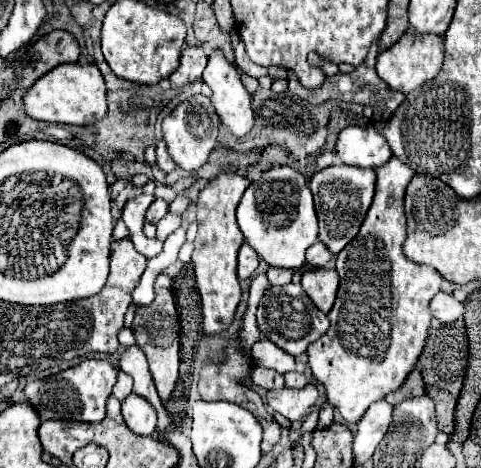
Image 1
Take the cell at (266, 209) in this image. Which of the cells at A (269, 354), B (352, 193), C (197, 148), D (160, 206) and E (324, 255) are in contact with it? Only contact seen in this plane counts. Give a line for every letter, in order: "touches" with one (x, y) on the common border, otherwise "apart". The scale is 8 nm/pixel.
A: apart
B: touches (314, 207)
C: apart
D: apart
E: touches (307, 249)

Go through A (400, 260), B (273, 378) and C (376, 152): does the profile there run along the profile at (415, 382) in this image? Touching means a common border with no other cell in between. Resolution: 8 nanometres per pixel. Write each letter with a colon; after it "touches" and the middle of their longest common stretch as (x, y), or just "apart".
A: touches (401, 385)
B: apart
C: apart

